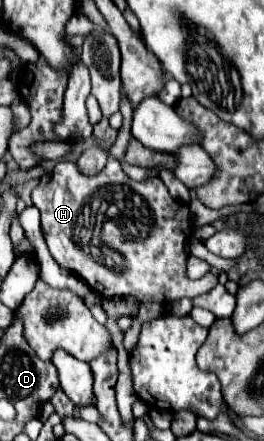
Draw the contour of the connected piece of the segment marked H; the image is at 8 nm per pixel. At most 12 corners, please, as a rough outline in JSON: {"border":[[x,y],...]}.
{"border":[[61,161],[31,199],[53,259],[103,299],[165,305],[191,211],[161,179]]}

